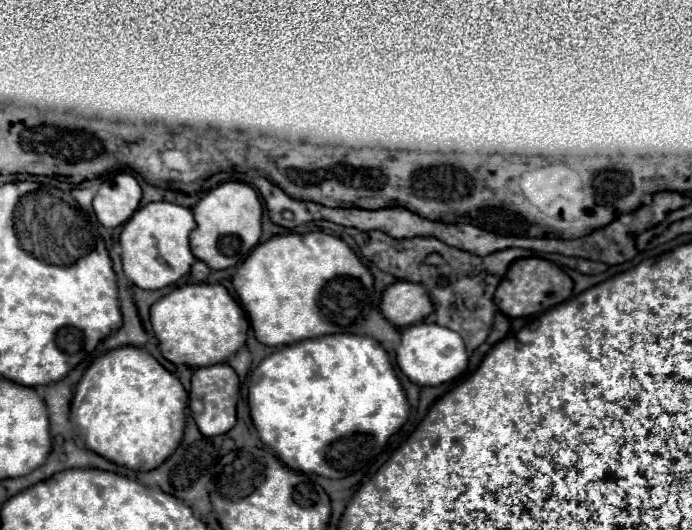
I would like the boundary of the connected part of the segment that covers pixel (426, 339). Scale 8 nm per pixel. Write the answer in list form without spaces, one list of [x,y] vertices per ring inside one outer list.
[[[414,324],[401,330],[401,340],[396,350],[400,370],[418,386],[438,386],[460,376],[468,366],[468,354],[460,334],[438,324]]]

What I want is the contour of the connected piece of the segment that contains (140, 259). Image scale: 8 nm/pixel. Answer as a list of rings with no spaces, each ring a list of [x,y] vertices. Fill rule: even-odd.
[[[150,202],[134,212],[120,234],[122,266],[130,282],[142,290],[160,290],[186,276],[196,262],[190,250],[190,232],[196,228],[190,208],[172,202]]]

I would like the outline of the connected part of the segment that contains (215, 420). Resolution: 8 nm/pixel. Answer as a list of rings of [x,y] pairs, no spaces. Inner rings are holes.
[[[214,364],[206,368],[196,368],[192,374],[190,390],[190,410],[204,436],[220,436],[234,428],[236,424],[236,400],[238,400],[238,376],[228,364]]]

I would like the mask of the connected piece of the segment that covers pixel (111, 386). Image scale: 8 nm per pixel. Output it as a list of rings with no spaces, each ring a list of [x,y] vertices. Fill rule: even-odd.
[[[122,346],[96,358],[76,387],[70,408],[70,421],[75,435],[84,436],[85,448],[130,470],[158,468],[180,444],[184,434],[184,410],[189,397],[180,380],[162,368],[156,358],[136,346]]]

